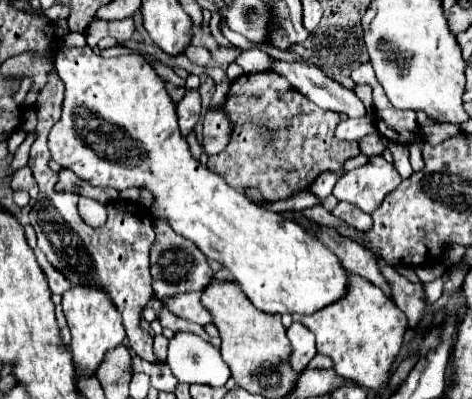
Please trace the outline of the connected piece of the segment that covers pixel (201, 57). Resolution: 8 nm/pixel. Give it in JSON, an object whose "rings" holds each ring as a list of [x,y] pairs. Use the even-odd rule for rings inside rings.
{"rings":[[[191,45],[185,55],[187,55],[193,63],[197,63],[197,65],[201,65],[201,67],[205,67],[205,65],[211,61],[211,53],[209,53],[207,47],[195,47],[195,45]]]}

